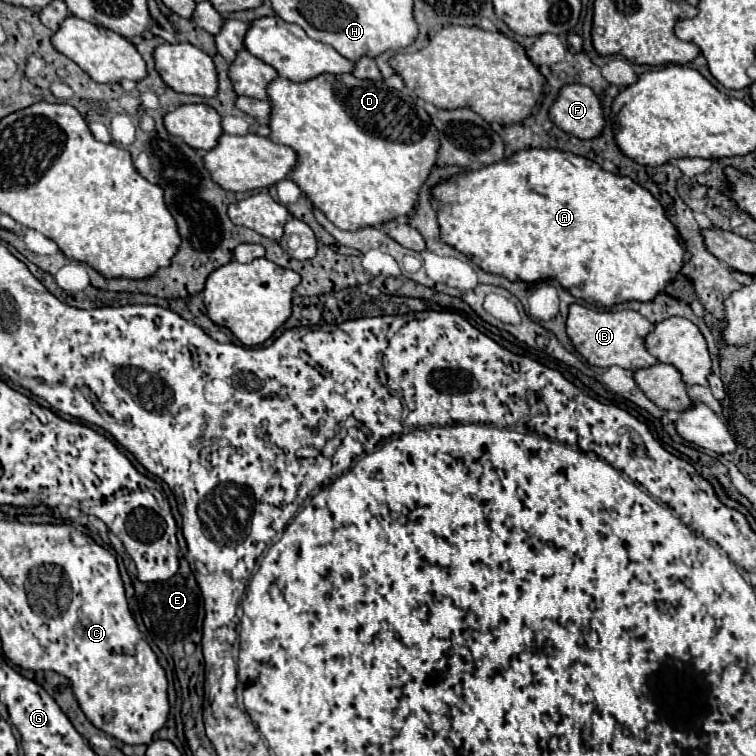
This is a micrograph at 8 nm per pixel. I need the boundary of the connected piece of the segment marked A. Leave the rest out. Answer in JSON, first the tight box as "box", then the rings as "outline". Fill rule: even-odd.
{"box":[432,150,690,308],"outline":[[[522,150],[522,152],[516,152],[516,154],[512,154],[510,158],[506,158],[502,162],[484,166],[480,170],[468,170],[464,174],[452,176],[446,182],[440,182],[438,186],[432,188],[432,196],[434,196],[432,206],[438,210],[438,224],[440,224],[442,242],[446,242],[446,244],[458,248],[462,254],[470,256],[470,260],[474,260],[474,264],[478,264],[482,270],[492,272],[492,274],[502,274],[508,280],[522,280],[522,282],[556,280],[572,296],[582,298],[592,306],[600,304],[604,308],[610,308],[610,306],[622,304],[626,300],[650,302],[660,292],[664,292],[664,288],[676,278],[676,274],[680,272],[684,262],[690,258],[690,252],[686,250],[680,232],[676,230],[676,226],[666,216],[660,202],[646,188],[636,184],[632,178],[618,176],[618,174],[612,174],[612,172],[604,170],[600,164],[590,162],[588,158],[568,154],[568,152],[560,152],[560,150]]]}

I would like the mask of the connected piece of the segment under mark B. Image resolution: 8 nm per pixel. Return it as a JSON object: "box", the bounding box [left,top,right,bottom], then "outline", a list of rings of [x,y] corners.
{"box":[566,304,658,370],"outline":[[[580,304],[570,306],[570,314],[566,322],[566,332],[574,348],[588,360],[588,364],[604,366],[604,368],[622,366],[628,370],[640,370],[640,368],[654,366],[658,360],[644,346],[644,338],[652,330],[654,330],[654,324],[634,310],[604,312],[604,310],[592,310]]]}

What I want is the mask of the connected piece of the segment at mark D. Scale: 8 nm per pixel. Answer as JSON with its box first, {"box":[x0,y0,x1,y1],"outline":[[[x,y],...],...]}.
{"box":[268,74,440,230],"outline":[[[322,74],[308,82],[276,78],[268,86],[268,96],[272,102],[270,140],[286,144],[298,152],[292,180],[318,210],[324,210],[324,214],[332,218],[332,224],[340,230],[360,230],[412,214],[418,202],[418,192],[436,166],[440,148],[438,130],[432,126],[428,112],[418,106],[414,94],[408,90],[392,90],[382,80],[360,80],[352,74]]]}

